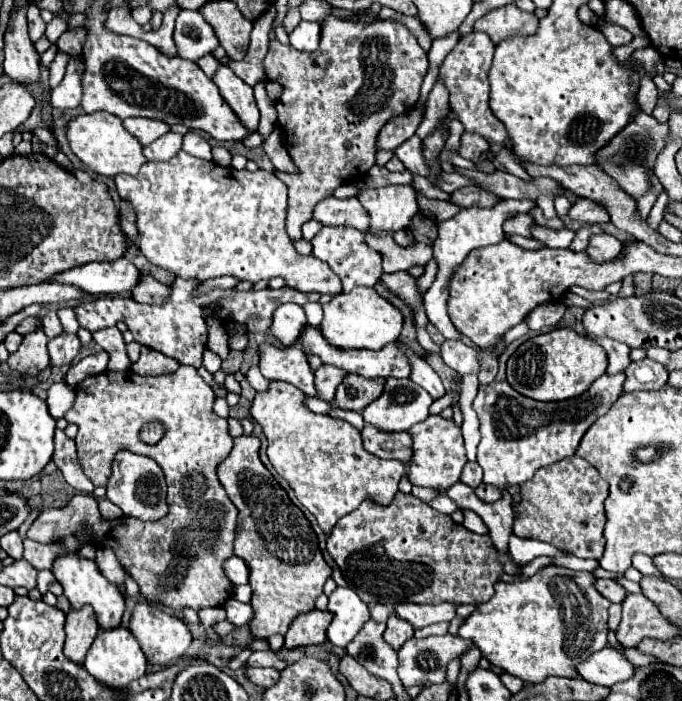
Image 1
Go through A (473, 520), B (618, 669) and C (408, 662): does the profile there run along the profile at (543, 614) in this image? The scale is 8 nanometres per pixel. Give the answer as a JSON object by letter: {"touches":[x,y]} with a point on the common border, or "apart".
{"A":"apart","B":{"touches":[586,658]},"C":{"touches":[466,639]}}

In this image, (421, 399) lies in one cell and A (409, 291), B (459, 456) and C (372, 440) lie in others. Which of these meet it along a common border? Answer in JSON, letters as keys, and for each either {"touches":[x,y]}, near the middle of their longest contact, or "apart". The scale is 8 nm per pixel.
{"A":"apart","B":{"touches":[417,423]},"C":{"touches":[384,430]}}

